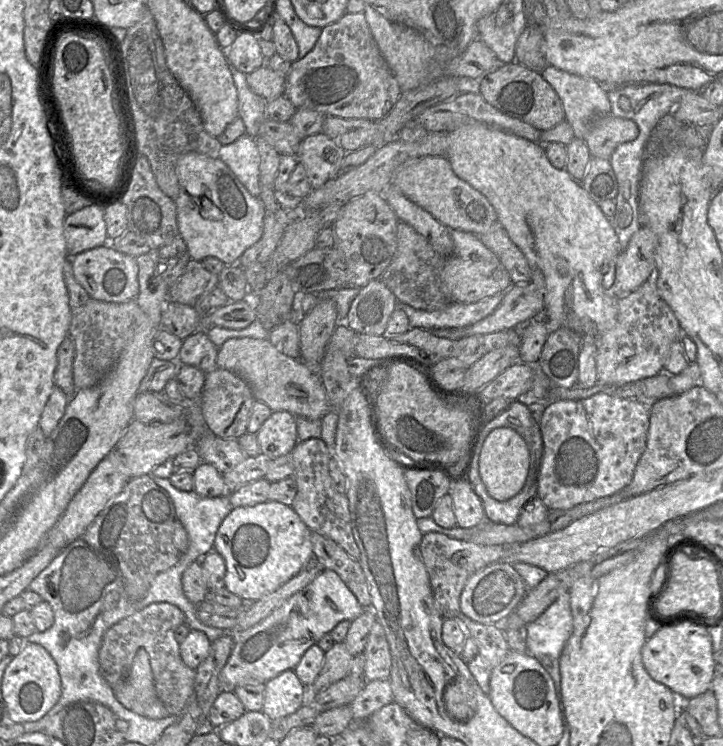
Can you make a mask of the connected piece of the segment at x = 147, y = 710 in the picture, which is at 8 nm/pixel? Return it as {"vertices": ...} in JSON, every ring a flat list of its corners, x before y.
{"vertices":[[140,648,137,651,127,679,120,687,115,687,113,692,117,700,125,708,138,715,150,719,161,719,169,716,167,709,157,697,149,655,143,648]]}

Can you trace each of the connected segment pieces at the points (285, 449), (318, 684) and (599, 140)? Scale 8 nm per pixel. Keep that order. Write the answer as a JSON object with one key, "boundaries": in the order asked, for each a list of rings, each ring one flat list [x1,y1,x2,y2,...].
{"boundaries":[[[287,411,271,413,256,434,263,455,275,460,294,450,298,443,295,420]],[[344,642,334,643,325,652,322,669,313,686,319,692,331,684,343,679,350,673,350,667,354,656,352,656]],[[609,116,600,117,592,126,585,143,592,157,609,159,622,143,635,140,639,129,633,120]]]}

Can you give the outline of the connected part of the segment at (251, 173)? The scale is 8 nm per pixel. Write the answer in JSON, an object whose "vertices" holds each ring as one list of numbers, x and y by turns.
{"vertices":[[247,134,228,145,222,145,219,158,255,197,260,194,260,155,254,138]]}

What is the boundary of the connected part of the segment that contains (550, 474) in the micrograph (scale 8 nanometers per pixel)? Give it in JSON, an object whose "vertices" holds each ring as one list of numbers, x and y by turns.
{"vertices":[[603,393,547,406,540,423,543,457,537,498,549,510,570,509,626,487,646,448,650,410,637,399]]}

